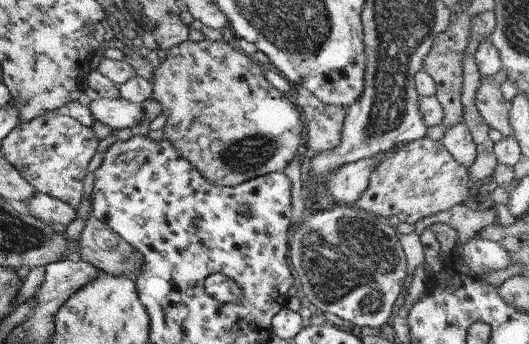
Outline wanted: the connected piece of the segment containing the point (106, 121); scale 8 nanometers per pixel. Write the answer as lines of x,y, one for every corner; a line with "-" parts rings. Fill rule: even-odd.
121,97
113,100
99,98
89,102
87,106
93,118
101,124
109,126
113,131
120,129
135,130
143,121
145,110
141,105
129,102

